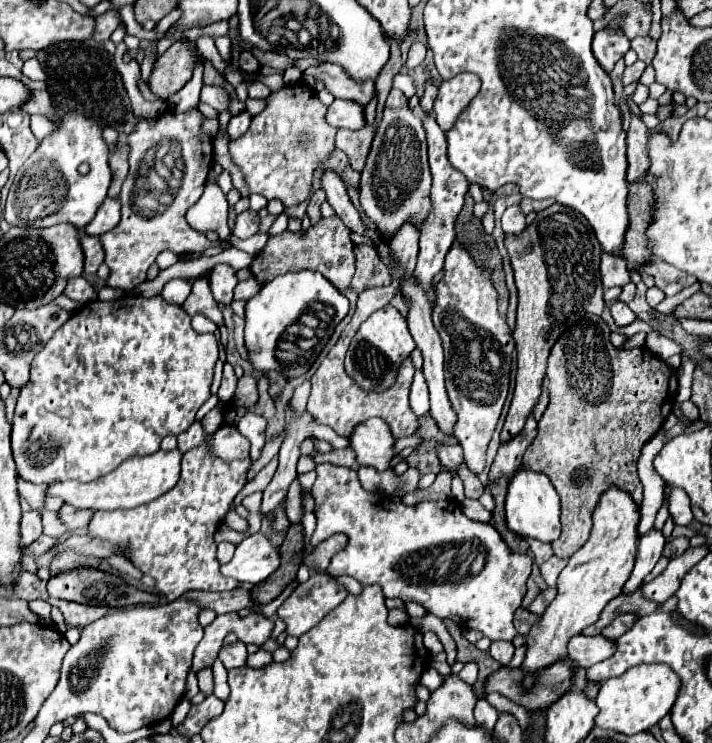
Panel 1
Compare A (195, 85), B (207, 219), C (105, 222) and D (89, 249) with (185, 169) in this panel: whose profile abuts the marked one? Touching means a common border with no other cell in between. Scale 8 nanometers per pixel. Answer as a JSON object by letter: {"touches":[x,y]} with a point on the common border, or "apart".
{"A":{"touches":[183,111]},"B":{"touches":[190,207]},"C":{"touches":[119,220]},"D":{"touches":[102,248]}}

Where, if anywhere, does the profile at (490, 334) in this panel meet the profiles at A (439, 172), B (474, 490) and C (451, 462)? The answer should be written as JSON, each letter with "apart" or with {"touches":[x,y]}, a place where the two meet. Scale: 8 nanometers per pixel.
{"A":{"touches":[447,254]},"B":{"touches":[470,469]},"C":{"touches":[462,451]}}

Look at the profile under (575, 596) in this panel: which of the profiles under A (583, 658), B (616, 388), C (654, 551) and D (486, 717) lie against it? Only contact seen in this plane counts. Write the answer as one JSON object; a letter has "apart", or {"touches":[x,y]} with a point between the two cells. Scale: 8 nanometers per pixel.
{"A":{"touches":[569,640]},"B":{"touches":[595,506]},"C":{"touches":[633,565]},"D":"apart"}

